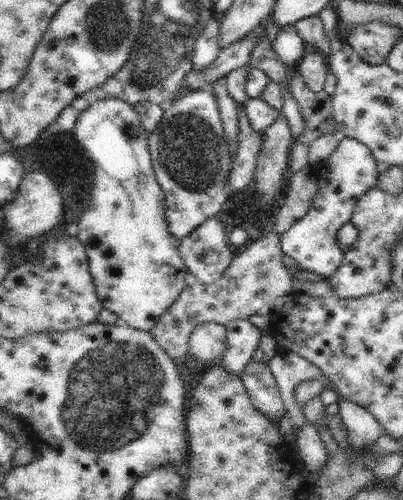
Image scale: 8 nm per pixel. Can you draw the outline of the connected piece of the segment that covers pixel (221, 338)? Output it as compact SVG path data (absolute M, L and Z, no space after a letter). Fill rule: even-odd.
M214 322L196 325L188 341L188 356L194 355L198 361L206 365L206 368L220 363L224 351L228 349L226 335L225 325Z

